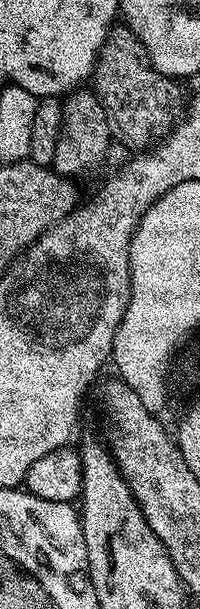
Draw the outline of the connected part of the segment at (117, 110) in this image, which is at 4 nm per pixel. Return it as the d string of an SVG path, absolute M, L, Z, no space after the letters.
M114 40L107 41L104 45L92 75L92 89L106 113L113 139L130 148L132 152L145 151L175 127L183 109L179 84L181 83L175 77L168 77L142 60L140 62L126 45Z

